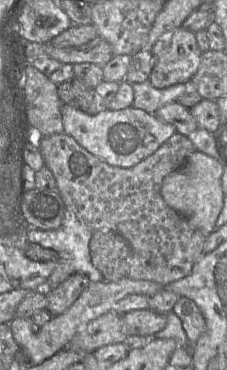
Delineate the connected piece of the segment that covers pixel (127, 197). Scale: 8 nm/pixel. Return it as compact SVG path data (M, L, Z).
M175 132L153 154L132 167L123 168L112 166L94 156L65 133L42 137L40 144L45 166L53 173L57 192L66 209L71 210L78 220L92 231L108 229L127 240L132 248L132 262L128 274L130 279L153 281L162 286L188 276L203 255L203 244L207 236L191 227L161 196L162 180L171 172L182 168L195 150L188 136Z

